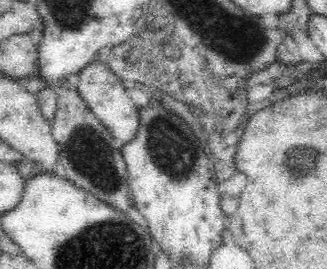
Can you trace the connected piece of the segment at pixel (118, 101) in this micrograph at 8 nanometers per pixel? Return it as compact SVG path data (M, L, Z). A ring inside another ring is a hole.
M92 61L85 68L82 68L76 75L77 86L75 91L79 97L85 101L85 104L103 126L107 128L113 138L121 144L131 140L137 132L137 120L139 120L139 111L137 106L131 101L129 95L123 87L122 79L110 71L105 64Z

